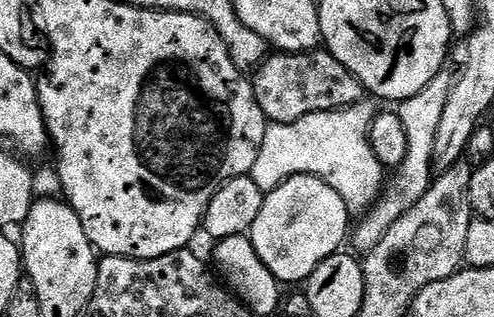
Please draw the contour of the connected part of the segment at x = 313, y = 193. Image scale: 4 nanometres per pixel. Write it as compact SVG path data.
M298 173L264 196L261 215L257 215L257 223L253 223L249 238L279 282L303 283L321 262L344 248L343 240L346 237L348 240L352 224L347 209L350 209L349 202L328 181L308 173Z

